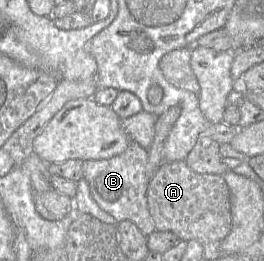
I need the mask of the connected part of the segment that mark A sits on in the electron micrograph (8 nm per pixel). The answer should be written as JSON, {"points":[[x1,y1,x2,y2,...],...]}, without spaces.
{"points":[[185,161,161,164,149,181,147,205,156,231,172,232,186,242,221,242,231,230,230,191,224,177,198,174]]}

